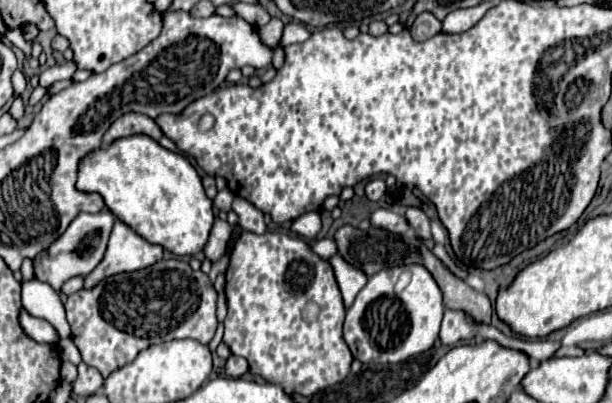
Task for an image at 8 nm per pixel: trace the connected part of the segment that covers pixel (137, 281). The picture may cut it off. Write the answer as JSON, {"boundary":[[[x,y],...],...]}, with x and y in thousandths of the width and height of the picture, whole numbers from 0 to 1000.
{"boundary":[[[266,643],[217,677],[175,687],[152,717],[113,732],[106,777],[136,896],[175,940],[247,856],[283,841],[319,841],[338,856],[355,816],[351,747],[355,722],[338,677],[315,672],[296,643]]]}

